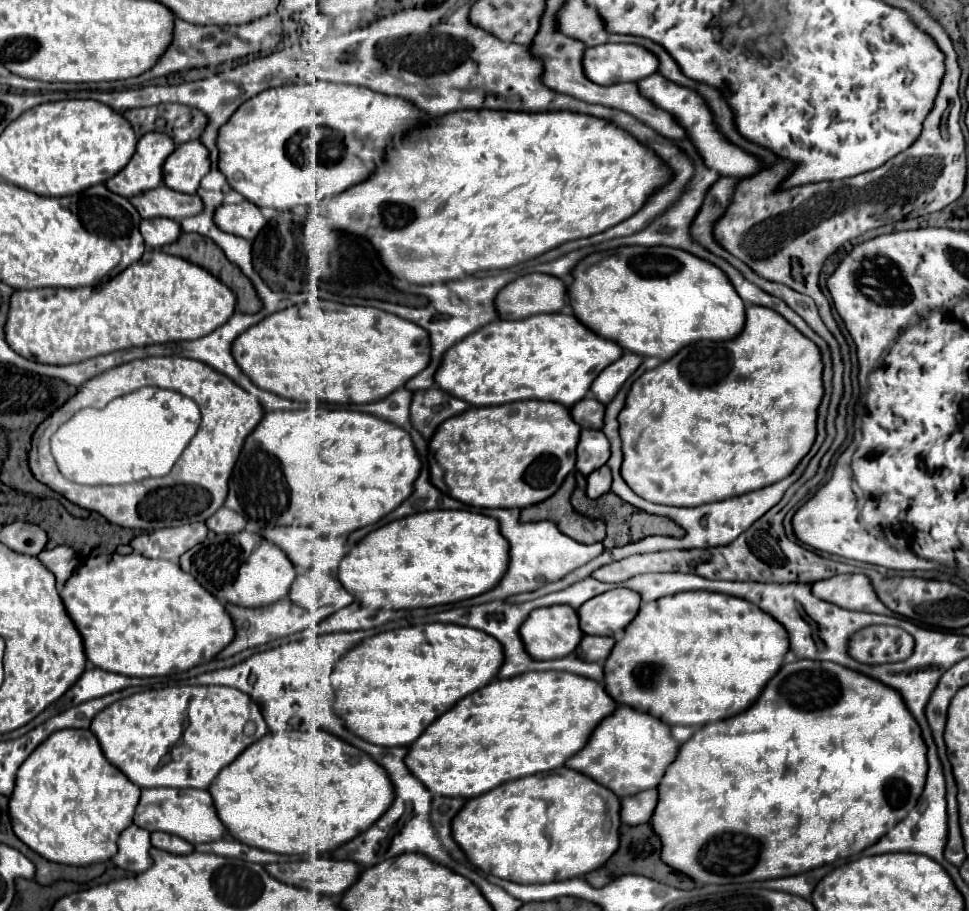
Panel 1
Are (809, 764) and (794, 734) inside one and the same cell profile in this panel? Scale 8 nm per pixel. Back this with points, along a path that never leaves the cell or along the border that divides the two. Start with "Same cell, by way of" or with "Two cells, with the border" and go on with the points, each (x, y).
Same cell, by way of (807, 745)

